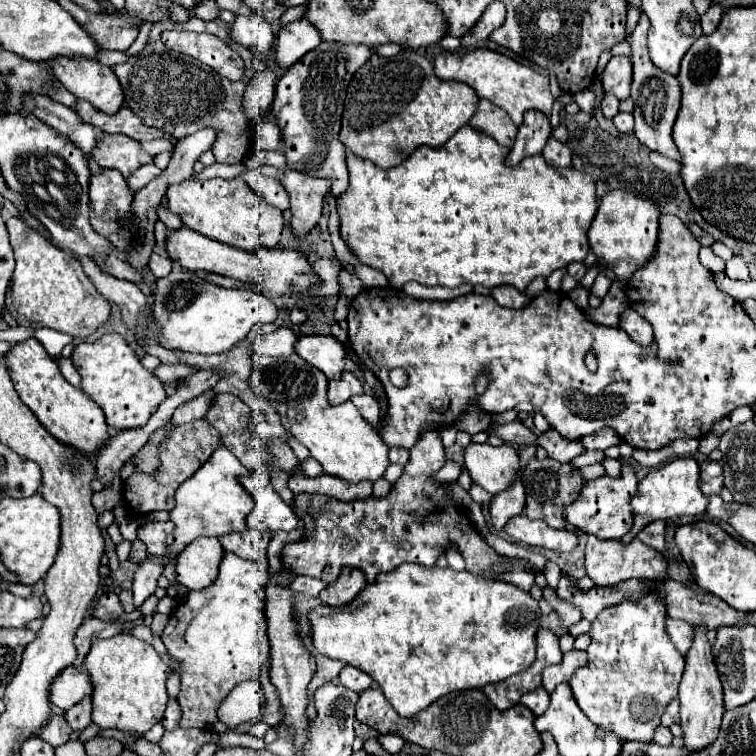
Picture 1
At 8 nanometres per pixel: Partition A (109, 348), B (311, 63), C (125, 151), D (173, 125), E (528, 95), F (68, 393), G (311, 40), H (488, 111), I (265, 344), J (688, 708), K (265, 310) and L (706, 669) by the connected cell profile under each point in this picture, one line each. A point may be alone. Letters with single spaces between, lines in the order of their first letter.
A
B
C
D
E
F
G
H
I
J L
K

